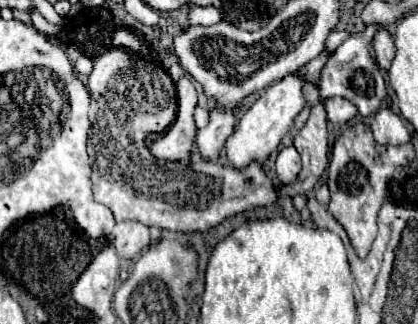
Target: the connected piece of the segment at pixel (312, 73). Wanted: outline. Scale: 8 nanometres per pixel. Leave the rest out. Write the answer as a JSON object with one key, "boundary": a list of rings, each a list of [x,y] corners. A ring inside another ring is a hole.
{"boundary":[[[323,51],[321,55],[317,55],[317,59],[309,61],[307,65],[303,65],[301,67],[301,75],[303,75],[304,79],[315,83],[315,85],[319,85],[319,77],[321,77],[321,71],[323,71],[323,67],[327,63],[327,57],[329,57],[329,53]]]}

